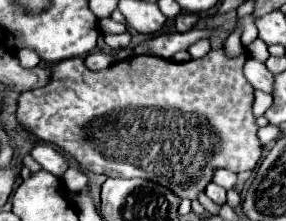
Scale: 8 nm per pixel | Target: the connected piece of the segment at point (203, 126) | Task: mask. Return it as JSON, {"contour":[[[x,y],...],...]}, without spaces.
{"contour":[[[212,49],[208,55],[200,57],[200,59],[192,59],[188,63],[174,63],[174,61],[166,61],[154,55],[134,55],[122,61],[112,63],[106,69],[100,71],[92,71],[84,65],[84,57],[72,57],[66,61],[58,61],[54,65],[50,65],[50,83],[46,83],[40,89],[32,89],[32,91],[24,91],[18,97],[18,109],[16,109],[16,119],[22,131],[34,135],[36,139],[50,143],[54,147],[58,147],[60,151],[64,151],[66,155],[70,155],[84,171],[92,171],[92,173],[102,173],[106,177],[142,177],[142,179],[150,179],[156,181],[164,187],[168,187],[172,193],[176,193],[180,199],[196,199],[196,195],[200,191],[206,189],[206,185],[212,181],[212,173],[220,167],[230,169],[234,173],[240,171],[250,171],[254,169],[254,165],[258,163],[260,155],[262,155],[262,145],[256,139],[256,131],[258,127],[254,125],[254,115],[250,111],[252,107],[252,87],[246,83],[244,75],[242,75],[242,65],[246,61],[246,53],[242,53],[236,59],[226,57],[224,49]]]}

